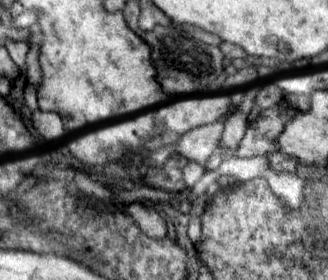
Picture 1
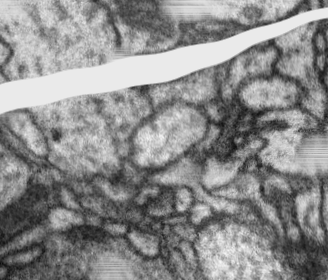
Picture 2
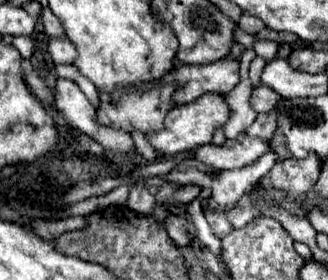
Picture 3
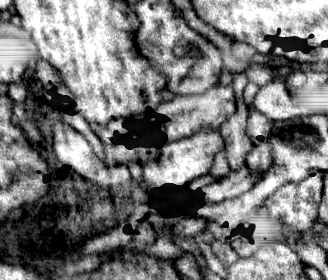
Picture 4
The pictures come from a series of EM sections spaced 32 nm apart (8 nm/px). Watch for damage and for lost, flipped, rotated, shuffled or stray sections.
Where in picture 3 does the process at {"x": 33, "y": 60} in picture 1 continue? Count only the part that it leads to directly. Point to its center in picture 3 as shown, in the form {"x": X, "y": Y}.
{"x": 63, "y": 52}

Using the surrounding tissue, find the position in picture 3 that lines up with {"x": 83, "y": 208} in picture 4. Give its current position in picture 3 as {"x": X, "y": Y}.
{"x": 81, "y": 167}

